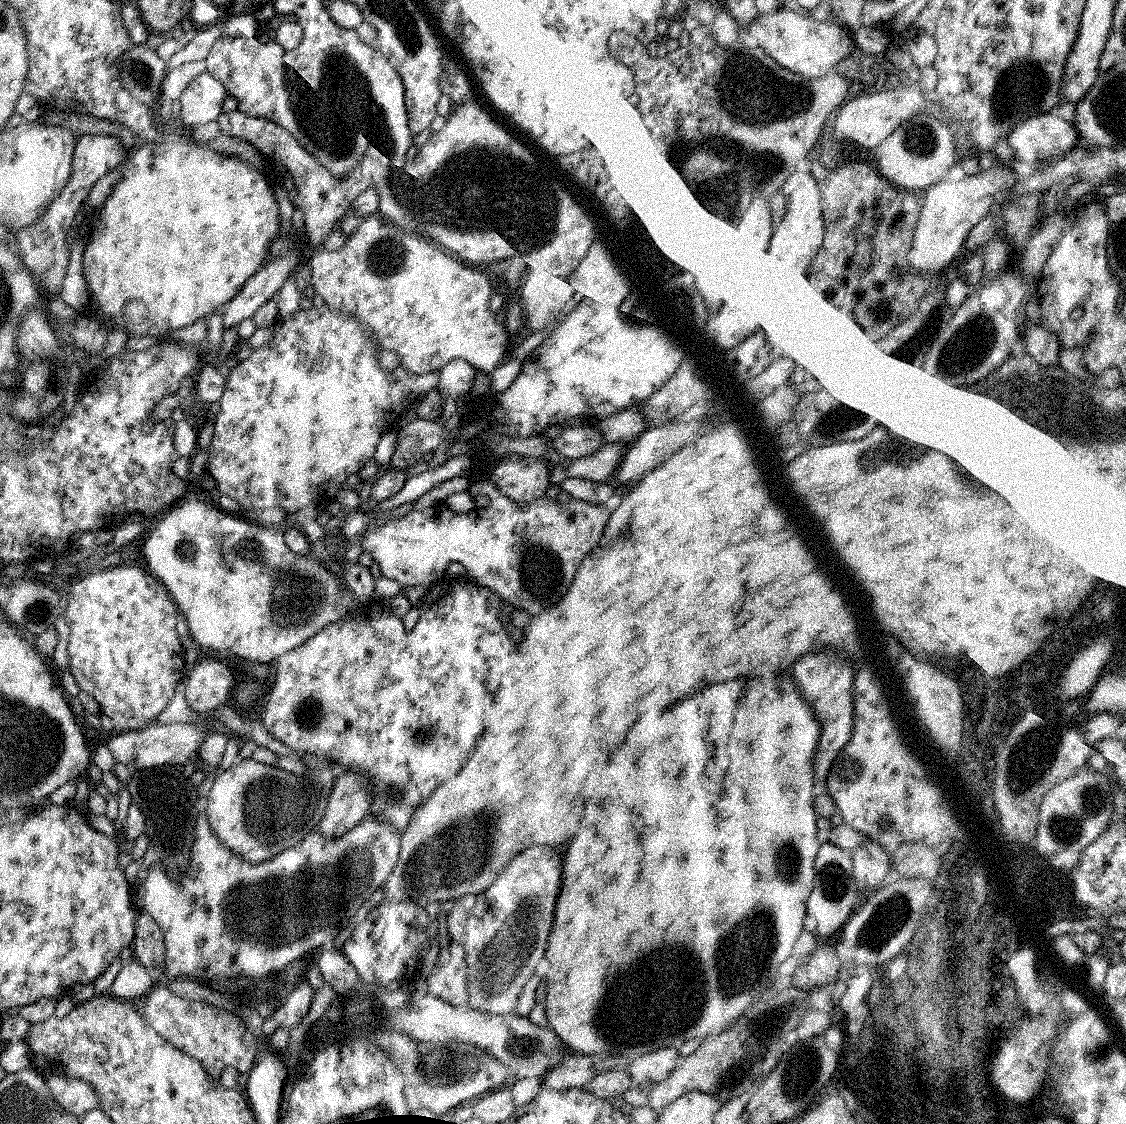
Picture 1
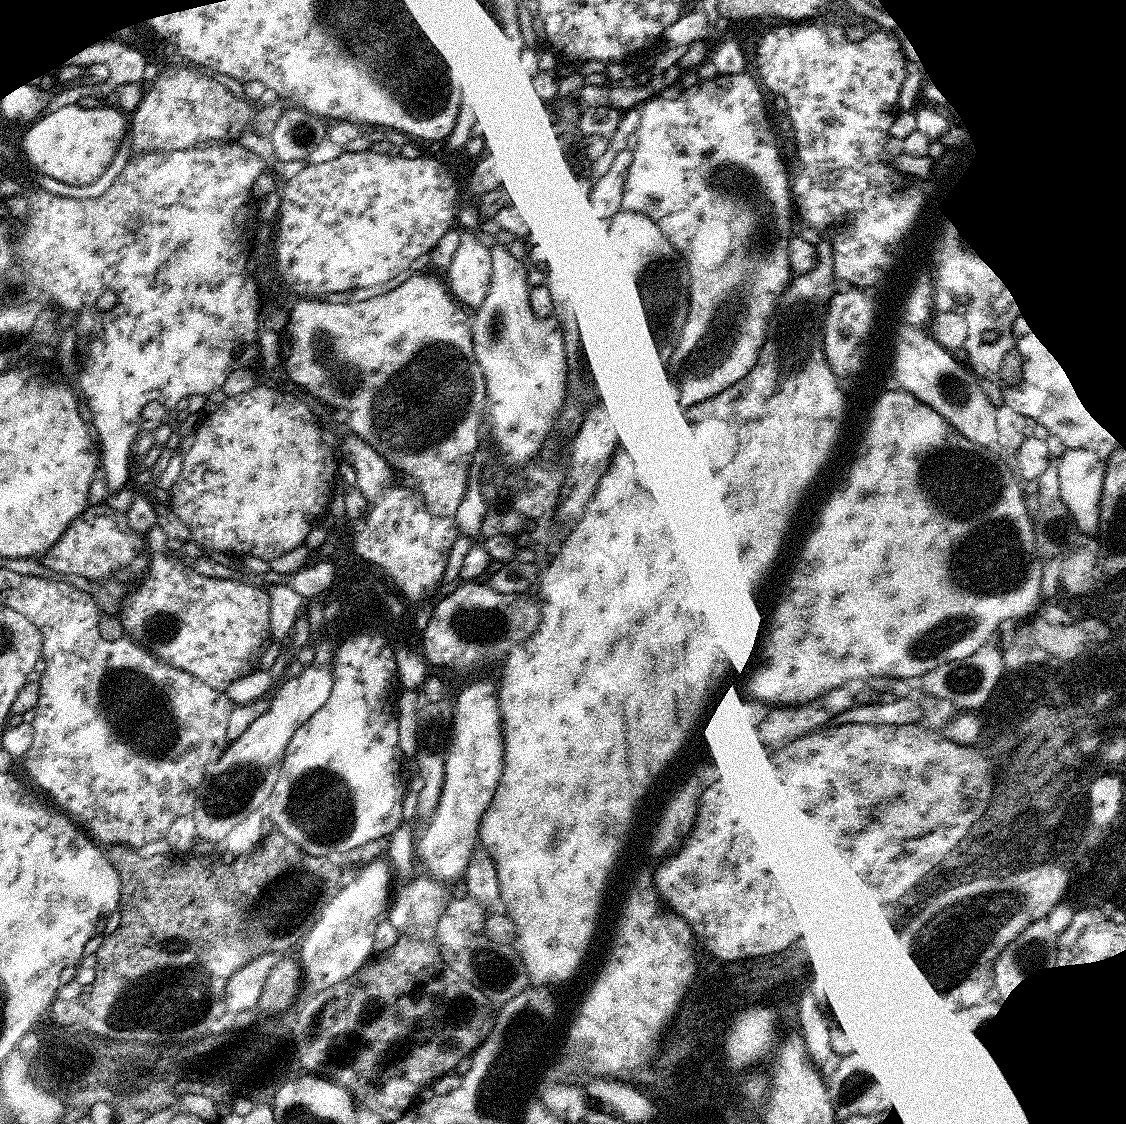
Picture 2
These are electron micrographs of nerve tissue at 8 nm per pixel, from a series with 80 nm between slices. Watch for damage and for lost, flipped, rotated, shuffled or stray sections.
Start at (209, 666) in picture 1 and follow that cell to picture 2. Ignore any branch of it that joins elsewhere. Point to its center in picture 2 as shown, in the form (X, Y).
(469, 276)

